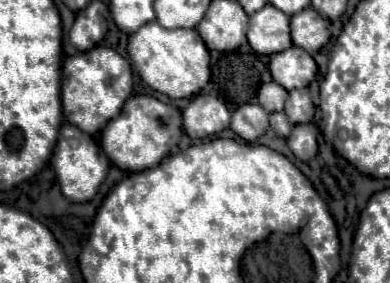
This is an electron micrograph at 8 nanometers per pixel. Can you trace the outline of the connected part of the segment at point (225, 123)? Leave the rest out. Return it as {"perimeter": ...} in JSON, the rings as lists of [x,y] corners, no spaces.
{"perimeter":[[[197,95],[183,111],[183,129],[191,139],[203,139],[229,127],[231,113],[225,103],[213,95]]]}

